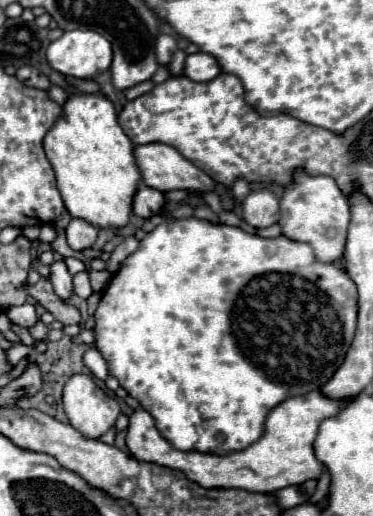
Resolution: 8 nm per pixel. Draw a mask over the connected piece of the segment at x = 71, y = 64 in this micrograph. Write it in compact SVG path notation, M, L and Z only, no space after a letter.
M69 30L49 44L47 60L59 74L89 80L109 70L113 50L111 42L93 30Z

